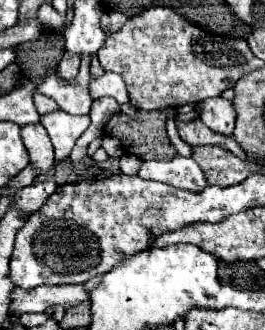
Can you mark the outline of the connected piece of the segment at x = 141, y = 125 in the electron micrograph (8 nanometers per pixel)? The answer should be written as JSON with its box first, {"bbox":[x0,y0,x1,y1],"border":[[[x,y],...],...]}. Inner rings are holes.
{"bbox":[104,110,176,160],"border":[[[140,110],[136,118],[118,112],[106,122],[104,132],[118,138],[126,154],[142,160],[170,160],[176,156],[176,150],[168,140],[166,120],[168,116],[162,110]]]}

